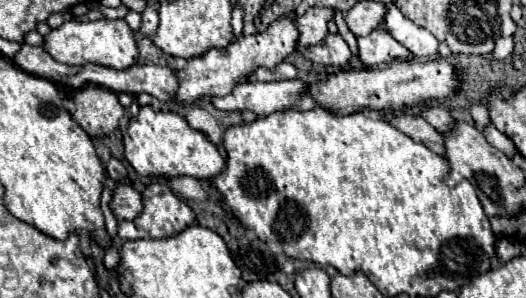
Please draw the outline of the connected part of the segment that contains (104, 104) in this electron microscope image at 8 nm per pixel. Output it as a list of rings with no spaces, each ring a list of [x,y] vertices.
[[[94,84],[82,86],[74,94],[74,104],[74,120],[94,138],[108,136],[112,130],[118,128],[118,122],[124,116],[118,94]]]

